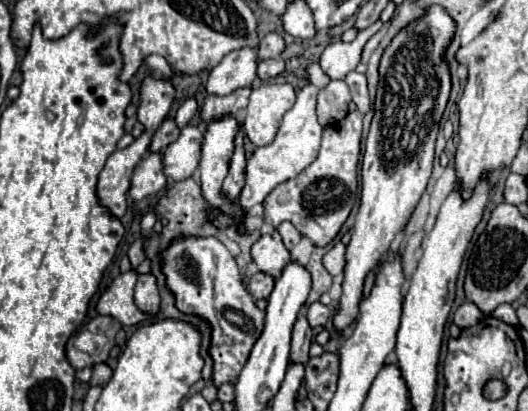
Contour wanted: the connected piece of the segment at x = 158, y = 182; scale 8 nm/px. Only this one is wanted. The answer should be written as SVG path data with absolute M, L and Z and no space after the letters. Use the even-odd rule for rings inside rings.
M150 152L142 158L142 162L136 166L132 184L130 184L130 196L140 202L152 194L158 194L168 184L168 178L164 174L162 154Z

